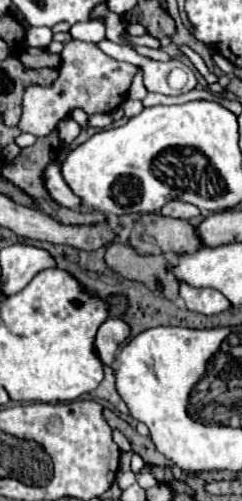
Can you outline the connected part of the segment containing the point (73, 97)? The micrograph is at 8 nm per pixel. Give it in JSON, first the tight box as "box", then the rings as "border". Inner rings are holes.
{"box":[18,40,138,136],"border":[[[70,40],[64,44],[62,64],[58,70],[60,76],[56,78],[54,84],[26,88],[22,102],[22,118],[18,122],[18,128],[22,132],[34,136],[48,136],[52,130],[56,130],[60,120],[68,118],[68,114],[74,108],[82,108],[86,114],[102,114],[116,110],[126,100],[128,88],[132,84],[134,74],[138,72],[138,66],[128,62],[118,62],[106,56],[92,42]]]}

